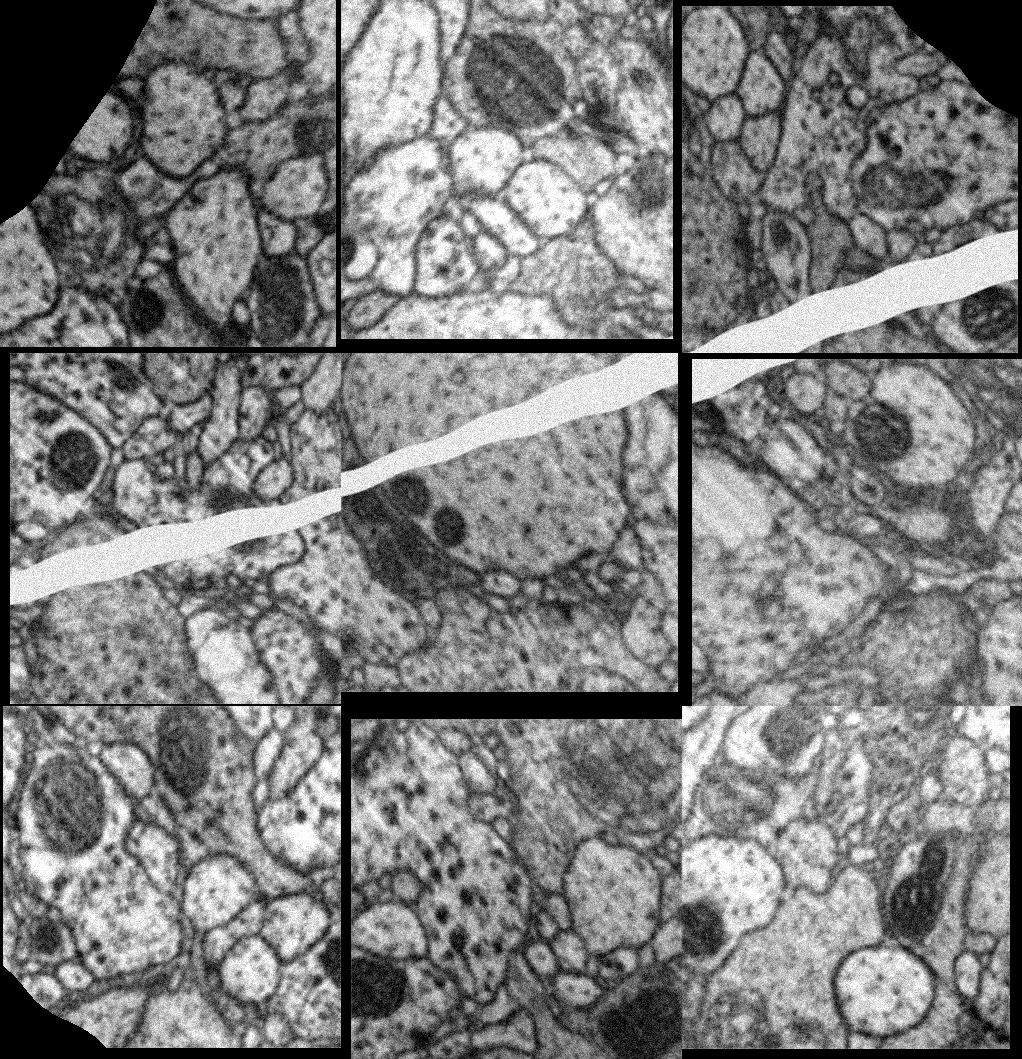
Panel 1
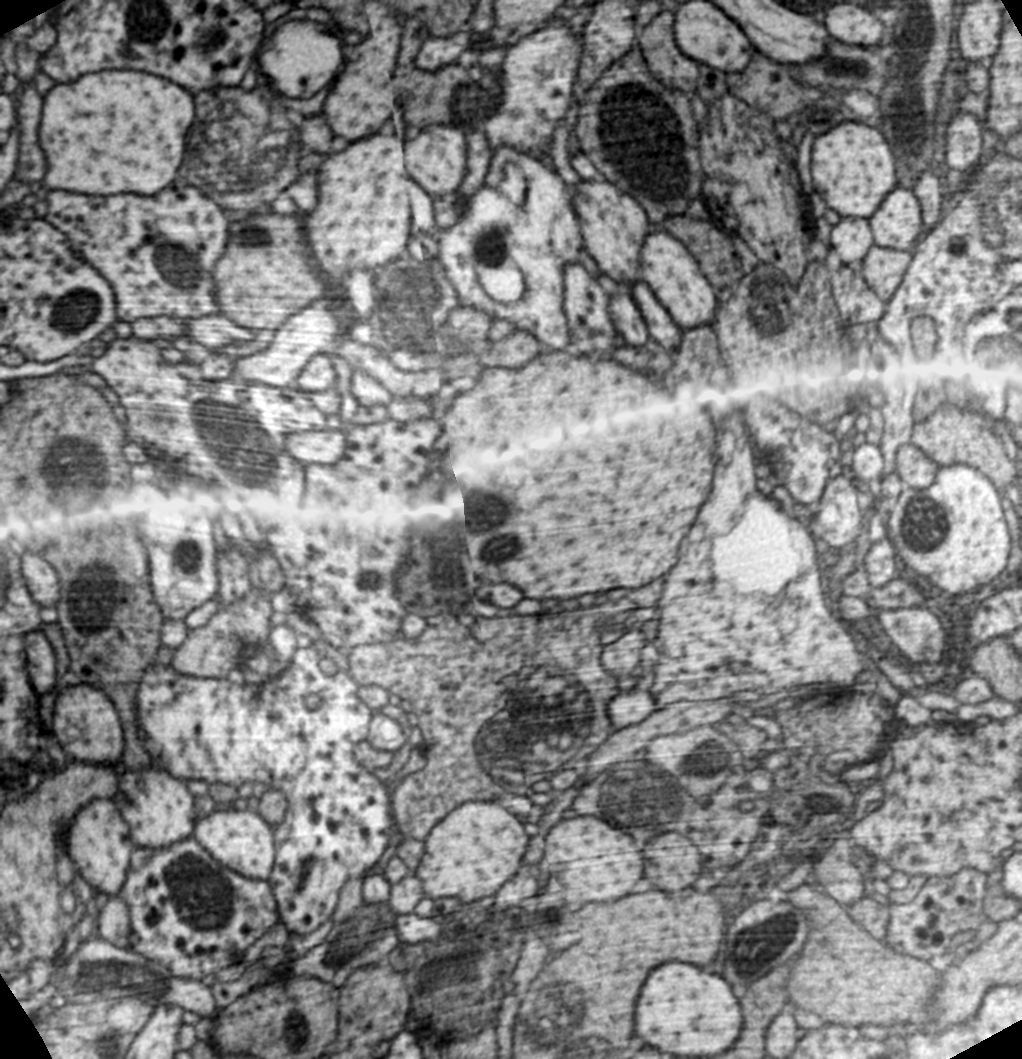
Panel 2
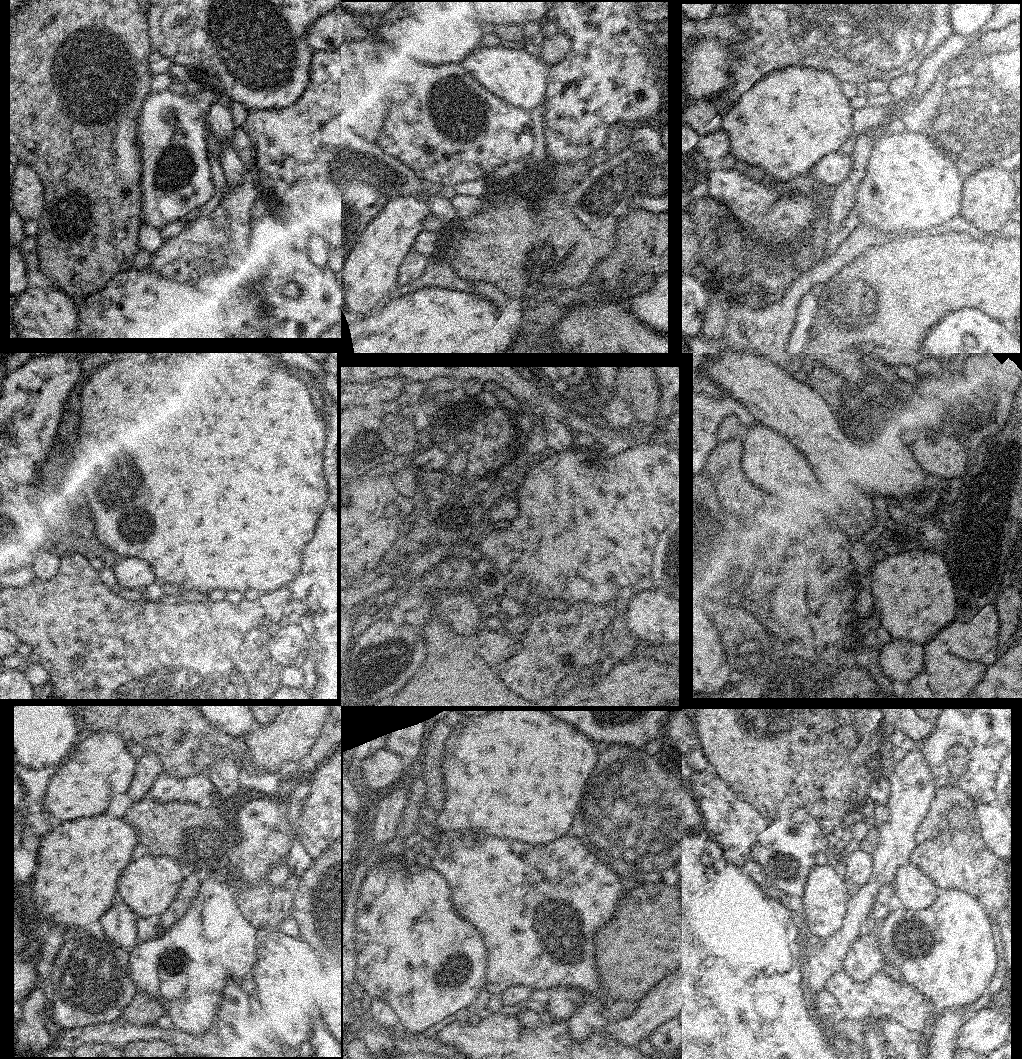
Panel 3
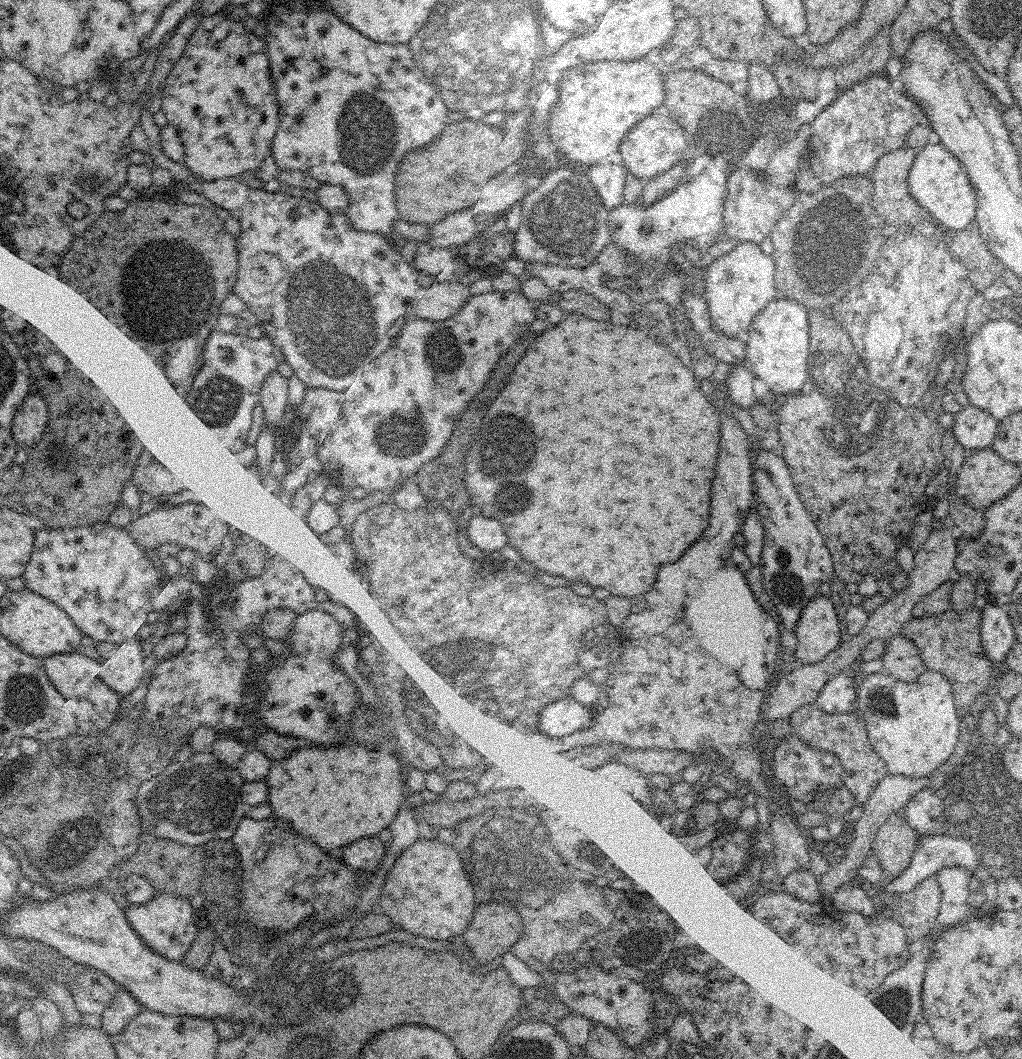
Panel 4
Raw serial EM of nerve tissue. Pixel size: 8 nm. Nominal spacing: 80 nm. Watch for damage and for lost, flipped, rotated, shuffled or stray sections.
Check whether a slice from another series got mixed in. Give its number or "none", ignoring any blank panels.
none

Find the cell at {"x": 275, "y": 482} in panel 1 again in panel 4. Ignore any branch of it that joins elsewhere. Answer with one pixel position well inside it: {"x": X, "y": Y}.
{"x": 439, "y": 301}

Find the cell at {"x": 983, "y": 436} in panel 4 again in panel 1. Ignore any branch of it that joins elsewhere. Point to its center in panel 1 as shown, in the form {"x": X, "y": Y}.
{"x": 725, "y": 117}

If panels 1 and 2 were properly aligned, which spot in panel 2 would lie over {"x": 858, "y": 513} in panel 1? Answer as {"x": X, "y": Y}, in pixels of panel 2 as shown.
{"x": 857, "y": 596}

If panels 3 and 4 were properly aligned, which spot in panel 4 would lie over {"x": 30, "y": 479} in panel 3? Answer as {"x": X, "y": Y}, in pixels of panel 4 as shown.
{"x": 447, "y": 402}

